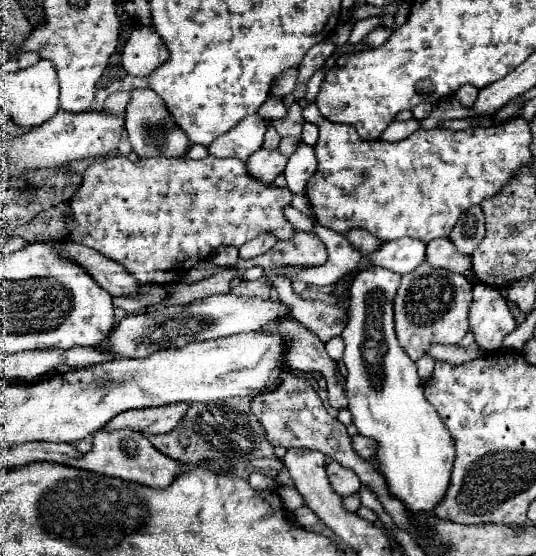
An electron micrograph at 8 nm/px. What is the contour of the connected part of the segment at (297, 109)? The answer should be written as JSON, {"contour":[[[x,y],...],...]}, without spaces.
{"contour":[[[294,102],[294,104],[290,106],[290,112],[288,112],[284,118],[274,120],[272,124],[274,124],[274,128],[278,130],[280,136],[296,136],[296,138],[298,138],[300,132],[302,132],[302,124],[304,124],[302,106],[300,106],[298,102]]]}

